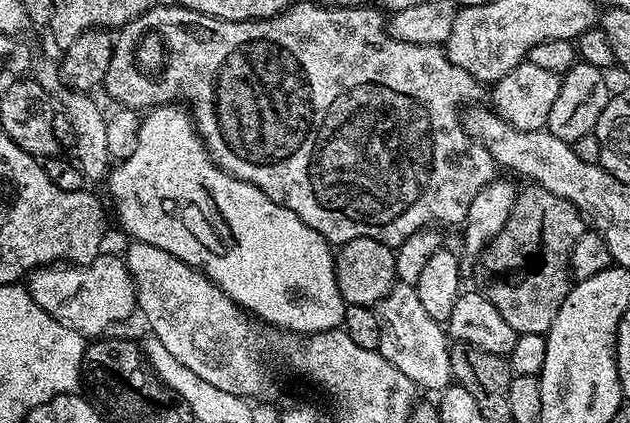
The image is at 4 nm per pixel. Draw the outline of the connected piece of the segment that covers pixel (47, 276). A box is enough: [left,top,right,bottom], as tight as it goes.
[27,252,136,336]

